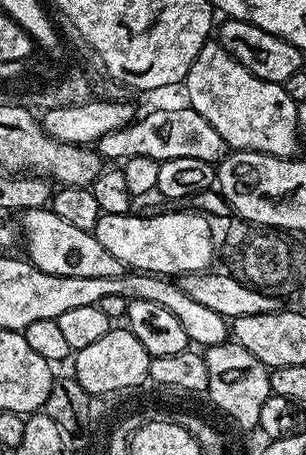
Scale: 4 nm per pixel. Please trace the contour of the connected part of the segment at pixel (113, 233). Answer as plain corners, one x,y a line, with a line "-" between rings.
189,210
190,212
164,212
161,216
132,216
133,214
100,214
97,215
96,225
94,231
98,242
102,242
105,250
110,250
110,254
114,254
114,258
118,258
118,262
122,262
125,269
135,270
138,272
150,272
157,276
165,276
167,278
179,278
190,274
191,272
207,272
213,267
212,264
212,228
208,225
209,217
201,214
196,210

